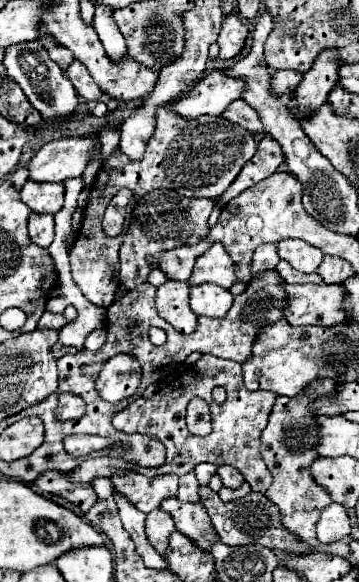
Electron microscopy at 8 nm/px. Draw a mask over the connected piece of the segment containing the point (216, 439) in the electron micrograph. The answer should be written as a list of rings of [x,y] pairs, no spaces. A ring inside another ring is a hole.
[[[202,354],[196,364],[188,366],[182,376],[162,386],[160,390],[156,390],[150,400],[144,400],[144,398],[132,400],[128,408],[124,408],[122,412],[114,416],[112,426],[126,434],[142,432],[142,434],[154,436],[166,446],[164,464],[158,468],[150,468],[156,474],[182,476],[186,472],[192,472],[194,466],[200,462],[212,462],[216,466],[230,464],[242,472],[244,480],[250,484],[252,490],[266,492],[272,484],[272,474],[260,456],[260,432],[268,424],[268,416],[274,406],[274,400],[276,400],[274,392],[246,390],[242,382],[242,368],[238,362],[216,358],[212,354]],[[214,386],[226,388],[228,396],[222,406],[218,406],[212,400],[210,392]],[[194,396],[204,398],[208,406],[212,408],[212,432],[210,436],[204,436],[204,438],[190,434],[186,428],[186,420],[184,420],[186,406]]]

